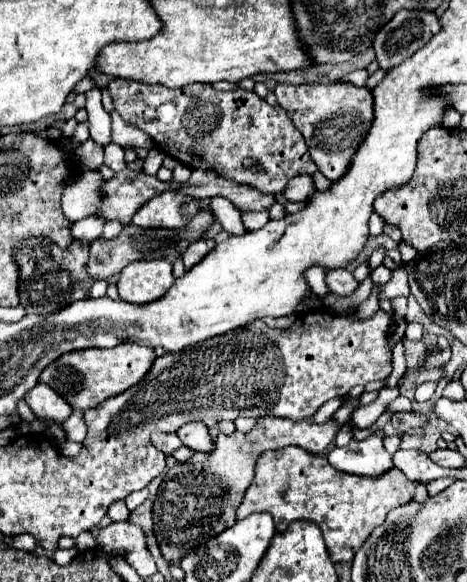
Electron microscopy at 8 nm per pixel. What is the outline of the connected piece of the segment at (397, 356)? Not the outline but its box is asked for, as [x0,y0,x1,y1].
[386,339,407,387]

